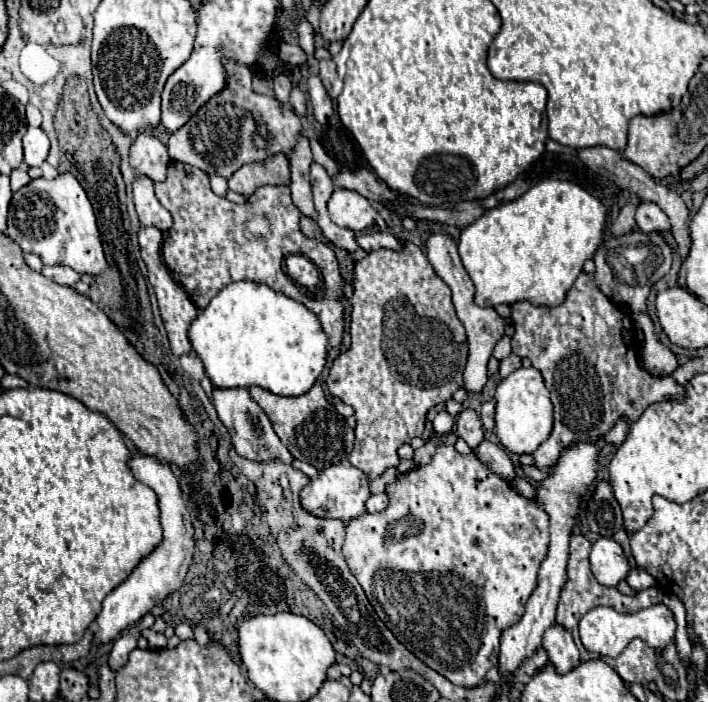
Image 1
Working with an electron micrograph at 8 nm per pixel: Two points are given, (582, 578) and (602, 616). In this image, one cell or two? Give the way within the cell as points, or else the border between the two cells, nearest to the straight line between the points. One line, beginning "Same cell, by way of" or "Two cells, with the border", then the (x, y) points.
Two cells, with the border (579, 631), (580, 620), (592, 608), (609, 606), (609, 608), (614, 608), (617, 612), (622, 612), (623, 614), (630, 613)

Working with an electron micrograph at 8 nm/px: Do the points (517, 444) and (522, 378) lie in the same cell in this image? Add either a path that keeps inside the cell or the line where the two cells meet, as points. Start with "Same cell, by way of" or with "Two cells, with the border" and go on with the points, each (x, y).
Same cell, by way of (515, 400)

